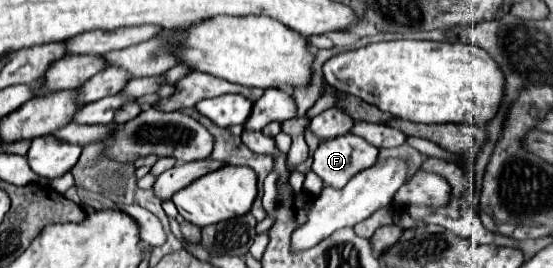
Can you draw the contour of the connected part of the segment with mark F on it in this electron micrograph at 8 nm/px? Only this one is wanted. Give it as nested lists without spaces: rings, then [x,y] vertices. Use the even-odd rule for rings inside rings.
[[[347,133],[347,135],[335,137],[335,139],[323,141],[323,143],[319,145],[319,149],[317,149],[315,155],[313,155],[313,171],[323,179],[323,185],[325,185],[325,187],[339,189],[339,187],[343,187],[351,177],[355,177],[359,171],[369,169],[371,165],[375,165],[377,155],[379,155],[379,149],[377,149],[377,147],[373,147],[371,143],[367,143],[363,137],[357,137],[357,135],[353,135],[353,133]]]

